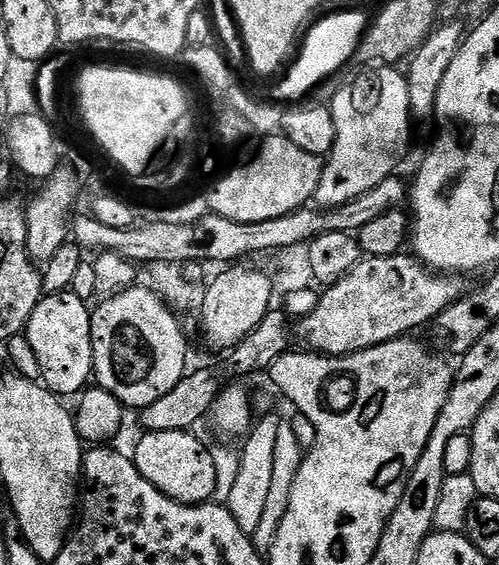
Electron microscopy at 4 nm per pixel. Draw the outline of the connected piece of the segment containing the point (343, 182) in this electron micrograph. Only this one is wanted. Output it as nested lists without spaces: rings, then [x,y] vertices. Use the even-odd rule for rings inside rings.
[[[396,67],[369,69],[369,73],[338,90],[336,98],[330,101],[336,138],[320,170],[314,198],[317,206],[333,209],[358,199],[358,195],[366,195],[370,187],[378,187],[382,179],[397,172],[396,164],[408,149],[414,118],[407,76]]]

